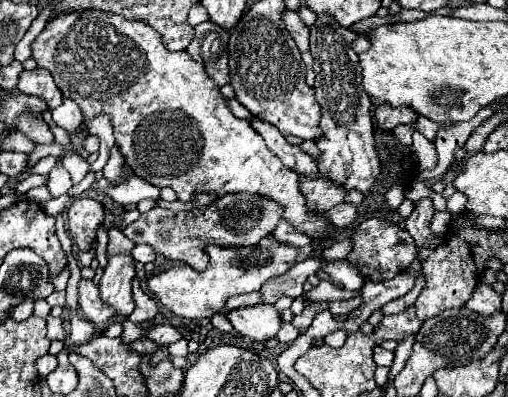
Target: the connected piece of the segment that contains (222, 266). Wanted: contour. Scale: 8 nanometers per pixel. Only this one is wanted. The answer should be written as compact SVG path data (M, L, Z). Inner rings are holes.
M265 238L253 246L233 246L233 248L209 246L207 254L209 254L209 264L203 272L197 272L189 266L173 266L169 270L155 274L147 282L151 294L155 294L161 300L161 304L165 304L173 314L189 320L211 318L213 314L221 312L229 296L259 290L265 280L287 272L295 262L307 256L303 254L303 248L285 246L275 242L273 238Z

